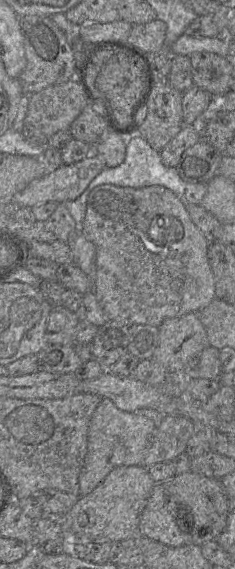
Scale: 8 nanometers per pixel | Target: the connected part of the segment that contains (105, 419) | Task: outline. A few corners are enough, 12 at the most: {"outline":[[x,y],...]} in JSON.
{"outline":[[102,398],[89,424],[80,496],[116,467],[143,466],[163,415]]}

